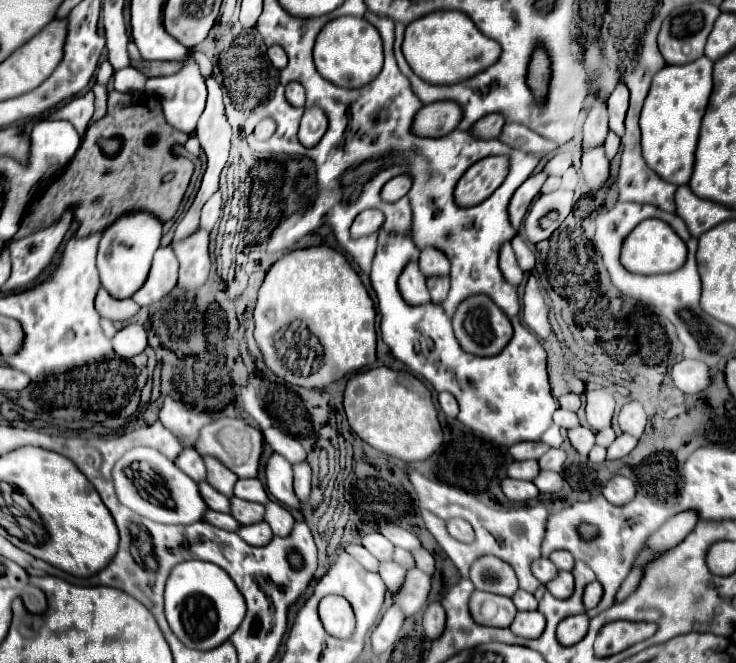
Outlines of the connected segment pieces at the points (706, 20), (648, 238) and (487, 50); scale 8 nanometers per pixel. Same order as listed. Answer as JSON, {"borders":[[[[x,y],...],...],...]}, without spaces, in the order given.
{"borders":[[[[696,2],[696,4],[676,8],[672,12],[672,16],[668,16],[664,20],[662,30],[658,34],[658,46],[660,46],[660,52],[666,60],[666,64],[688,64],[692,60],[698,60],[700,56],[704,56],[706,38],[718,16],[720,16],[720,10],[706,2]]],[[[644,220],[640,222],[624,240],[620,262],[628,272],[634,274],[668,274],[684,266],[686,260],[686,244],[680,240],[680,236],[662,220]]],[[[440,10],[440,12],[430,12],[428,16],[422,16],[406,26],[402,52],[410,68],[424,82],[452,86],[492,66],[500,58],[502,48],[498,42],[480,34],[480,30],[466,14],[458,10]]]]}

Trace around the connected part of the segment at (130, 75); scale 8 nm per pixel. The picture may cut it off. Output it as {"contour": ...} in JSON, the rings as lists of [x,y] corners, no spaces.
{"contour":[[[116,70],[114,74],[114,88],[118,92],[144,92],[146,76],[140,70]]]}

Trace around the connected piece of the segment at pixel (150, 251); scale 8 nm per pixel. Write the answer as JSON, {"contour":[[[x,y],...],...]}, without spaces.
{"contour":[[[150,212],[126,214],[102,232],[98,248],[98,272],[102,286],[108,290],[112,298],[116,300],[132,298],[134,292],[140,290],[140,286],[148,278],[152,256],[160,246],[160,238],[162,238],[162,222],[154,218]]]}

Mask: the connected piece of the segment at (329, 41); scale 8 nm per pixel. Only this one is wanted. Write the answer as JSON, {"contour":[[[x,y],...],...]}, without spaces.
{"contour":[[[352,16],[336,18],[328,22],[316,38],[314,46],[316,70],[328,82],[340,88],[360,88],[364,84],[370,84],[380,74],[382,60],[384,60],[382,38],[378,30],[364,18],[352,18]]]}

